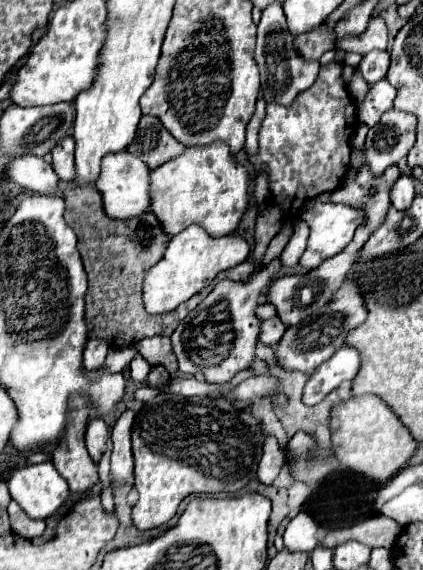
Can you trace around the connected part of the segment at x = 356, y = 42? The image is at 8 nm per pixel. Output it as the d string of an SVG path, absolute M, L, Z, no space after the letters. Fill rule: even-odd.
M372 17L366 31L360 37L342 37L336 41L336 47L342 51L354 51L366 55L372 49L388 49L388 27L382 17Z

